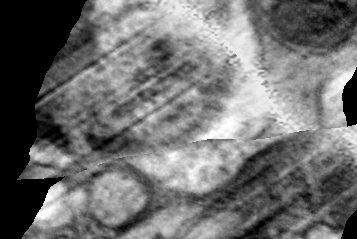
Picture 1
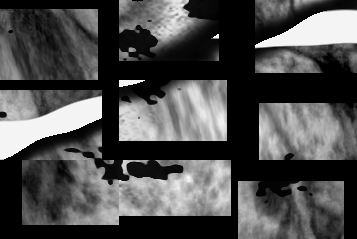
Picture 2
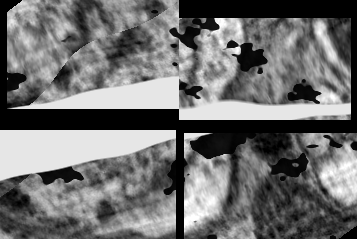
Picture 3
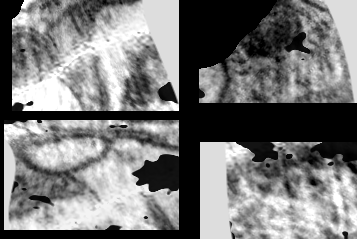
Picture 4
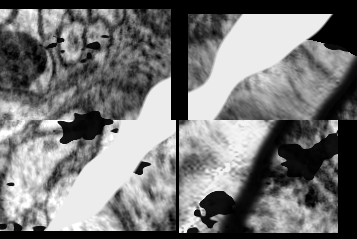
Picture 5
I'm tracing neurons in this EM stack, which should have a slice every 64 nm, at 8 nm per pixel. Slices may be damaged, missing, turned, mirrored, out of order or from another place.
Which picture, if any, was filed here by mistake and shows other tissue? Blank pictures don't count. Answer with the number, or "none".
none

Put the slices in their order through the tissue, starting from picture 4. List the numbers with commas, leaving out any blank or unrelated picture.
4, 1, 5, 2, 3

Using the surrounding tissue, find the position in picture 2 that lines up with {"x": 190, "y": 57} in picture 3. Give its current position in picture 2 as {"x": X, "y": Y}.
{"x": 273, "y": 131}

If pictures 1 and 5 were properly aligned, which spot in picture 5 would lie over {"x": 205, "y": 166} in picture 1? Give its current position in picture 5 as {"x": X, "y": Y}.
{"x": 162, "y": 160}

